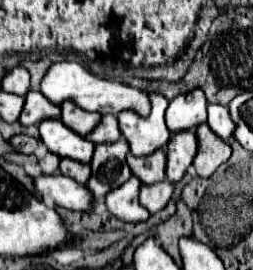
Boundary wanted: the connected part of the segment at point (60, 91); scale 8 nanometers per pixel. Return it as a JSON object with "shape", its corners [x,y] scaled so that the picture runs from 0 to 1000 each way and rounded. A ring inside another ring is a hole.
{"shape":[[[225,230],[209,237],[178,289],[162,296],[162,341],[178,348],[178,363],[194,363],[209,385],[249,385],[257,370],[289,370],[289,385],[304,385],[328,407],[352,415],[399,415],[399,422],[439,422],[439,415],[478,415],[494,400],[526,400],[534,415],[549,415],[557,430],[589,422],[589,356],[565,333],[423,296],[423,289],[391,289],[360,267],[344,267],[320,237],[304,230]]]}

